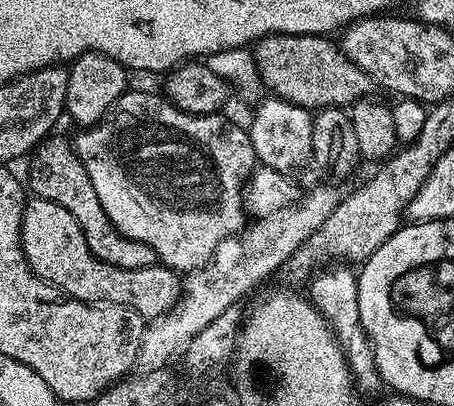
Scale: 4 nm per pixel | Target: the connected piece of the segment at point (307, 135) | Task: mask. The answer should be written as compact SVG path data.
M268 95L265 98L252 117L252 125L247 126L257 162L286 175L290 180L295 181L297 186L311 187L317 184L318 173L312 163L313 114L294 103L283 101L281 97Z

